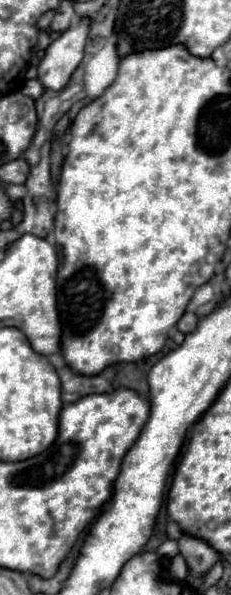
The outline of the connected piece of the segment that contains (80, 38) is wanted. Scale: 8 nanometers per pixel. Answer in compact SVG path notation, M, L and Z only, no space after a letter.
M82 17L74 27L66 29L56 41L50 43L38 67L38 79L46 89L60 91L68 83L70 75L84 57L88 29L90 19Z

